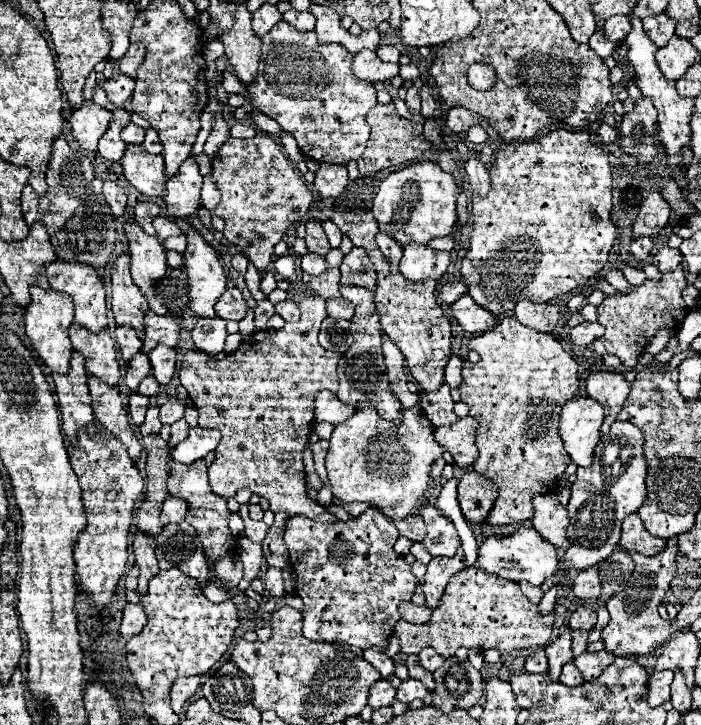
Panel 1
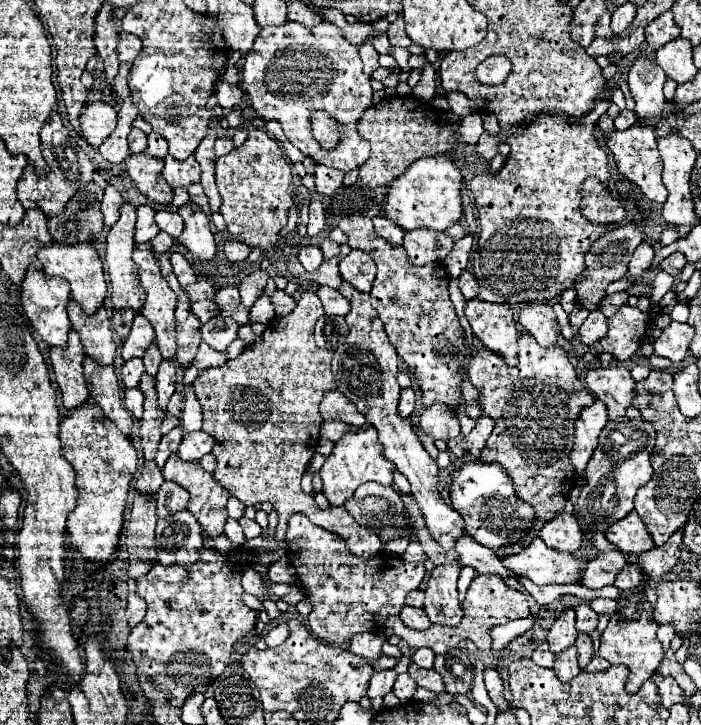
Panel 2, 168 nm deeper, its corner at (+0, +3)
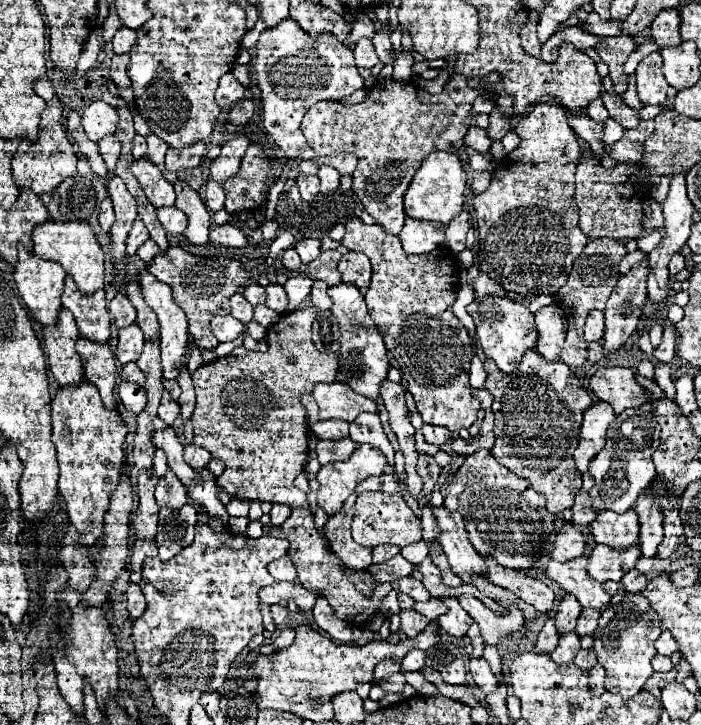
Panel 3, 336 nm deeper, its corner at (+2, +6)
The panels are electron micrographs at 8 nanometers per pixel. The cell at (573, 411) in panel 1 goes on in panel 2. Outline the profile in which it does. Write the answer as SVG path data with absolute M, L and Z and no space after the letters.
M596 400L592 406L584 408L584 412L580 414L580 418L576 420L576 444L570 452L570 460L576 468L578 474L584 472L588 460L592 458L596 446L598 446L598 436L602 432L602 428L608 422L608 412L604 408L604 404L600 404L600 400Z

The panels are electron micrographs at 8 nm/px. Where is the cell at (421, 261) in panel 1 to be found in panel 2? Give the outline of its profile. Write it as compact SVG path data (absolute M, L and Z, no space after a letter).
M416 228L404 234L402 246L416 266L424 266L428 262L442 262L452 250L454 242L444 232L436 232L432 228Z

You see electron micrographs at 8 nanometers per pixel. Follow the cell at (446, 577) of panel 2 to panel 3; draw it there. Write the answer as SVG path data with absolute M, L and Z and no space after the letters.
M440 597L440 601L448 607L448 611L436 619L440 629L444 629L446 633L450 633L454 637L466 637L472 617L468 617L468 613L460 607L456 597Z

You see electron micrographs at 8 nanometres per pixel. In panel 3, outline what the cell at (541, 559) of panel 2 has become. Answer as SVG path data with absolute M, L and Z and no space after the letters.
M576 557L566 563L558 563L554 559L548 561L544 575L556 581L566 593L572 593L582 607L596 607L602 609L612 599L604 587L594 581L586 571L586 557Z

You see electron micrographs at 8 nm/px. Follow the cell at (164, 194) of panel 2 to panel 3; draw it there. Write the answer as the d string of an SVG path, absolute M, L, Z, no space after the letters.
M136 159L130 165L130 171L134 173L134 177L138 179L140 187L144 189L148 201L154 207L164 207L164 205L174 205L174 189L172 185L164 179L162 171L158 165L154 165L148 159Z

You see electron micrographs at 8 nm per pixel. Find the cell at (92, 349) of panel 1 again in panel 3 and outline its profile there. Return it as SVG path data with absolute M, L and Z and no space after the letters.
M66 277L66 287L62 295L62 305L72 311L76 325L80 329L80 337L90 339L94 343L108 343L110 339L110 315L108 303L104 299L104 291L96 291L94 295L82 295L72 277Z

